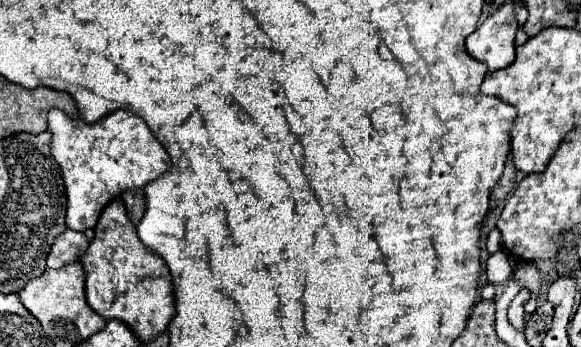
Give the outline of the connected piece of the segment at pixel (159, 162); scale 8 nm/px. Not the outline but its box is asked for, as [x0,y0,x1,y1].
[49,109,171,231]

